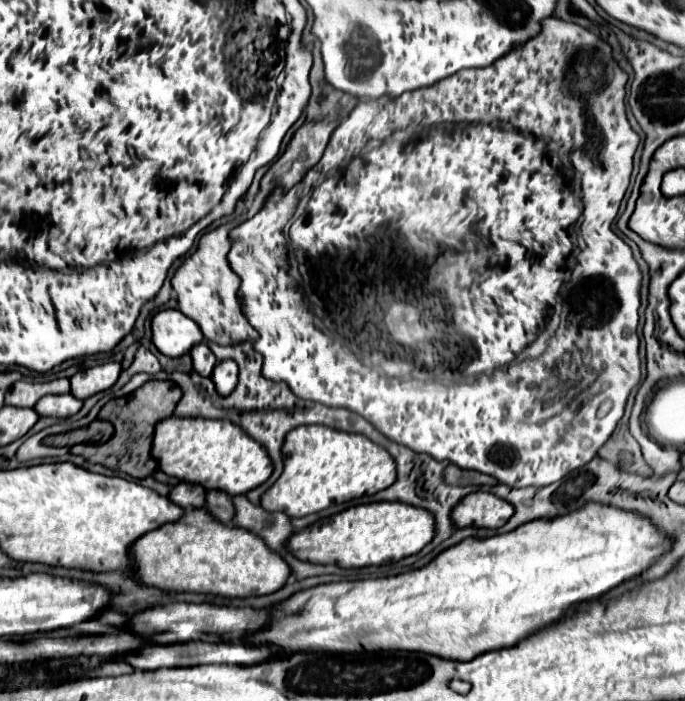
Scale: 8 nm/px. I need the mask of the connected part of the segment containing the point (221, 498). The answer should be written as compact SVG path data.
M208 491L208 497L206 497L206 509L216 517L220 519L222 523L232 523L234 517L236 517L236 507L232 503L232 497L224 491Z

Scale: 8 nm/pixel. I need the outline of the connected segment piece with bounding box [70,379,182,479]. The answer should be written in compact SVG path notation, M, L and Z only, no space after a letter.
M148 381L144 383L140 389L136 389L132 395L122 397L122 399L112 399L108 401L102 411L98 413L98 419L110 421L114 425L114 435L102 443L102 445L74 445L70 449L70 453L74 455L82 455L86 461L92 463L100 463L108 469L114 471L122 471L128 473L132 477L148 477L154 473L154 469L158 467L156 459L150 455L152 451L152 439L154 439L154 427L158 421L170 417L182 397L182 389L178 389L178 385L174 381Z

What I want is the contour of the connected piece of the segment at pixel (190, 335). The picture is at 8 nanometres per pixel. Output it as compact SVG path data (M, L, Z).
M164 309L152 319L152 341L166 357L180 357L202 339L202 329L178 309Z

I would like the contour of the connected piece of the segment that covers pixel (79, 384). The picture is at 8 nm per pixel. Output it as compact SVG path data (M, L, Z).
M106 363L106 365L96 365L92 369L76 373L70 383L72 383L72 395L78 399L88 399L100 391L110 389L116 379L120 377L120 363Z

